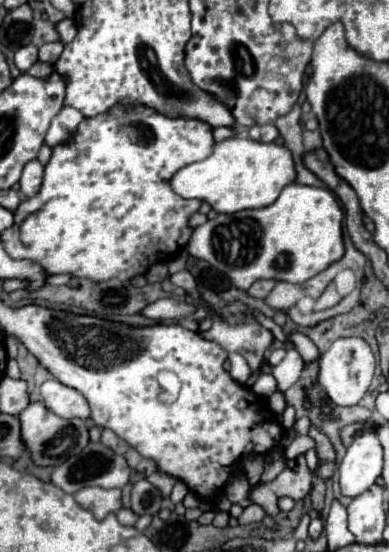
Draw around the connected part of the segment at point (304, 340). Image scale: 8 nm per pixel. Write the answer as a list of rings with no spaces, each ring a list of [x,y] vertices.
[[[290,334],[290,340],[294,342],[294,348],[300,352],[300,356],[304,358],[304,362],[316,360],[320,356],[318,348],[314,346],[314,342],[308,336],[304,336],[304,334]]]

